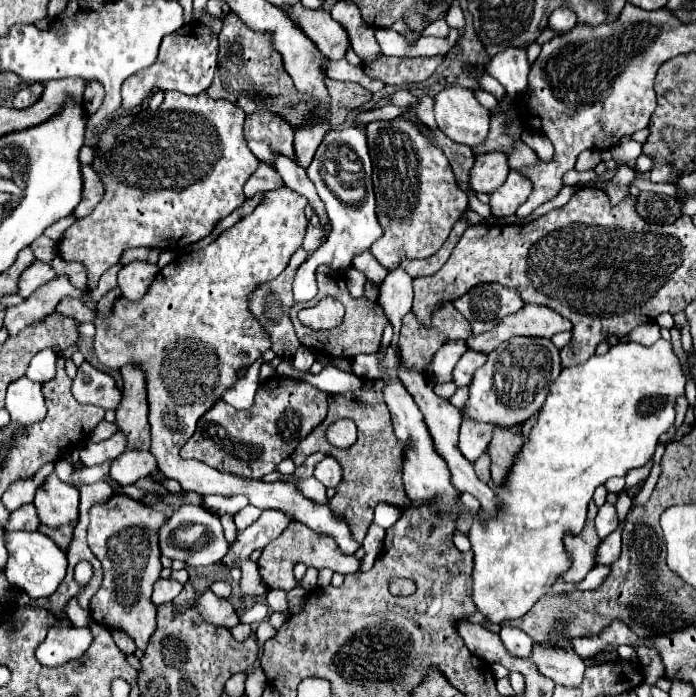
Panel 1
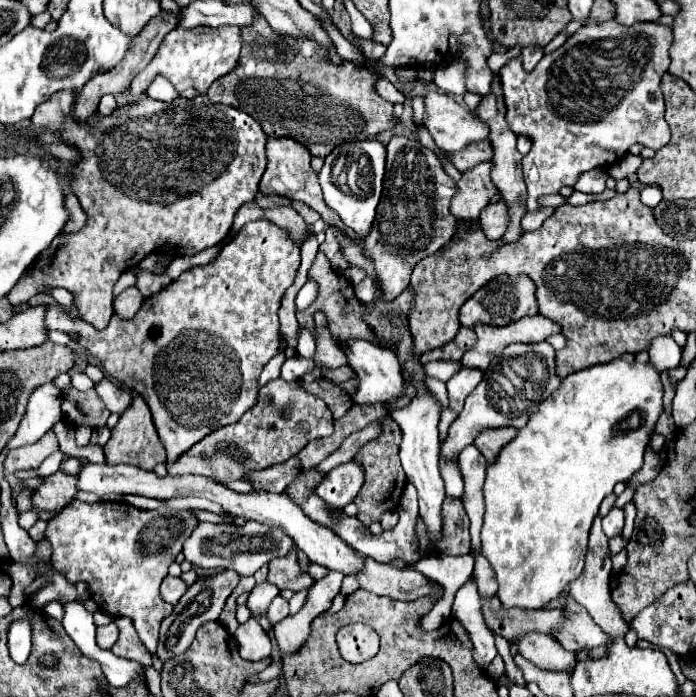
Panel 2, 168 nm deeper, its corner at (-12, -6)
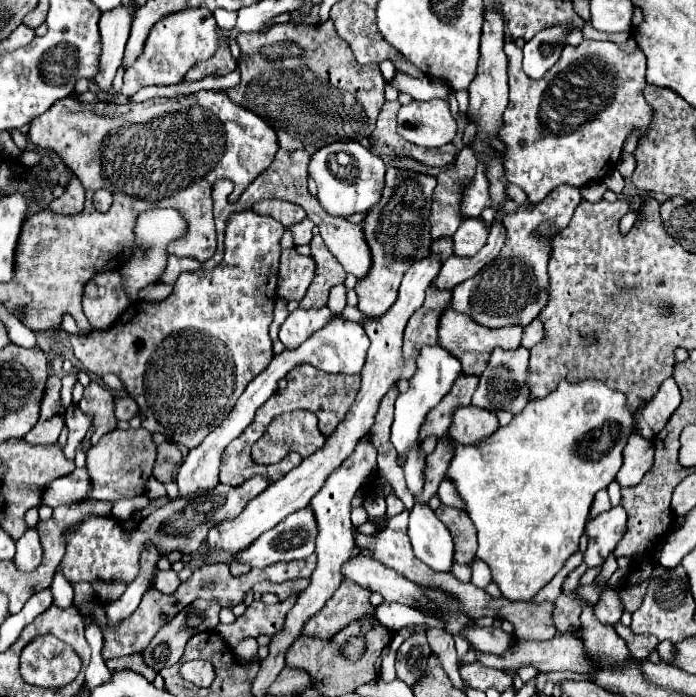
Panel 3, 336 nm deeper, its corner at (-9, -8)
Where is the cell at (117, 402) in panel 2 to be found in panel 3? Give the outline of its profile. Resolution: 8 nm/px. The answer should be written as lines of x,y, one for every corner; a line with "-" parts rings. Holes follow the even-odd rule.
129,396
115,398
115,416
117,416
117,420
131,420
137,412
139,412
139,408
137,408
133,398
129,398

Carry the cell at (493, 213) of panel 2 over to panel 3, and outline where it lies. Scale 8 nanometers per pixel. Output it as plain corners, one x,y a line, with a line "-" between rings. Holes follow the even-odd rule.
467,218
461,222
459,230
453,234
455,254
457,256
473,256
485,246
487,224
481,218

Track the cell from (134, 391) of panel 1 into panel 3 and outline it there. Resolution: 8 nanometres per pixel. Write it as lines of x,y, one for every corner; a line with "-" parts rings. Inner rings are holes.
139,428
139,430
119,430
105,434
99,444
91,446
87,452
87,470
93,478
93,494
91,500
105,500
113,502
113,496
119,498
119,488
131,490
131,488
143,488
147,478
153,472
157,460
157,444
153,440
153,432

